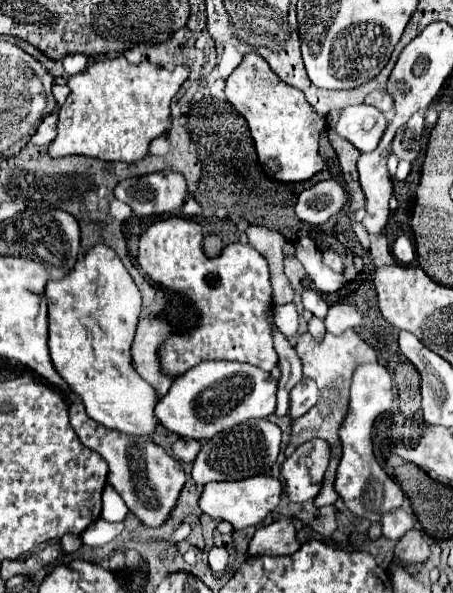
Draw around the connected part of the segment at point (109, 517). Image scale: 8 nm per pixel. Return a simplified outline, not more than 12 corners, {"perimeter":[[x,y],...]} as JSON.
{"perimeter":[[112,485],[102,493],[102,519],[124,521],[128,507]]}

